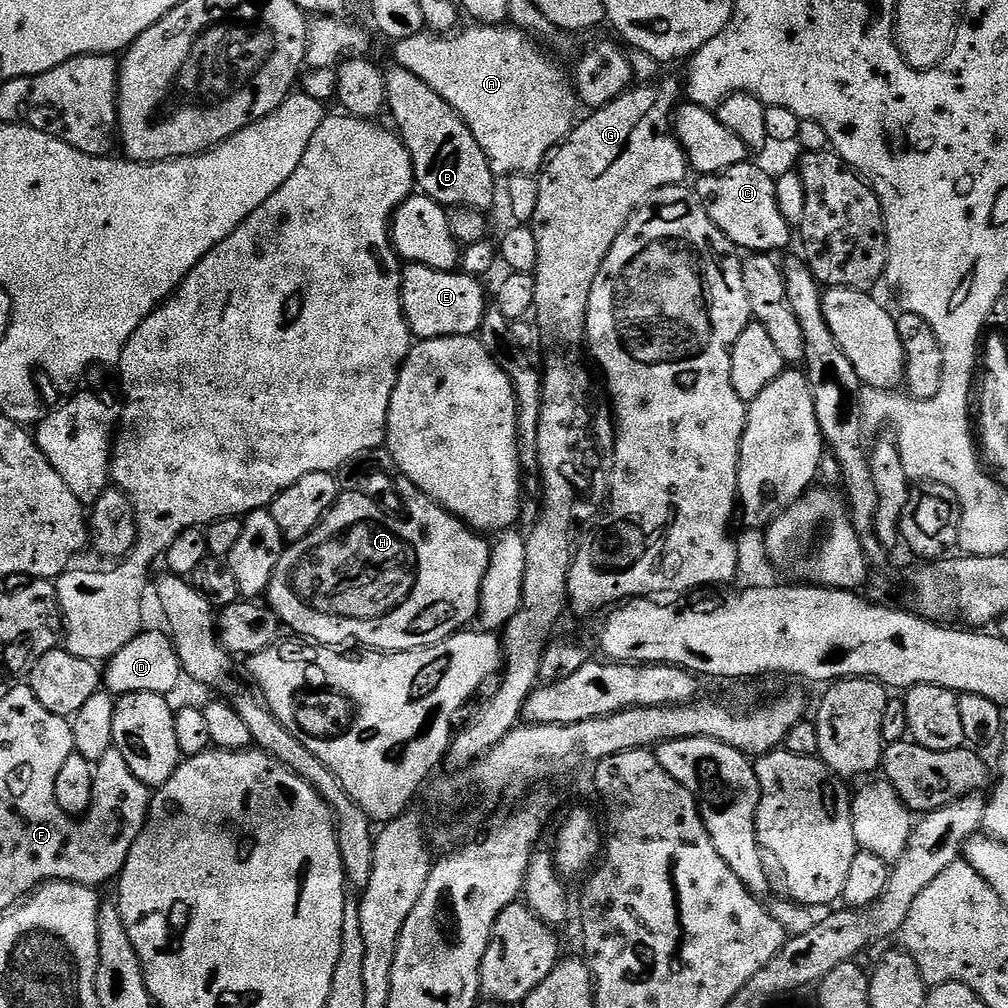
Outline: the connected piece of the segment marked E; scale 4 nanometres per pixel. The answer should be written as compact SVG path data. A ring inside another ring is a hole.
M405 263L400 277L400 301L408 329L417 341L447 336L476 336L483 324L490 296L484 293L479 279L467 276L463 270L443 272L430 266Z

